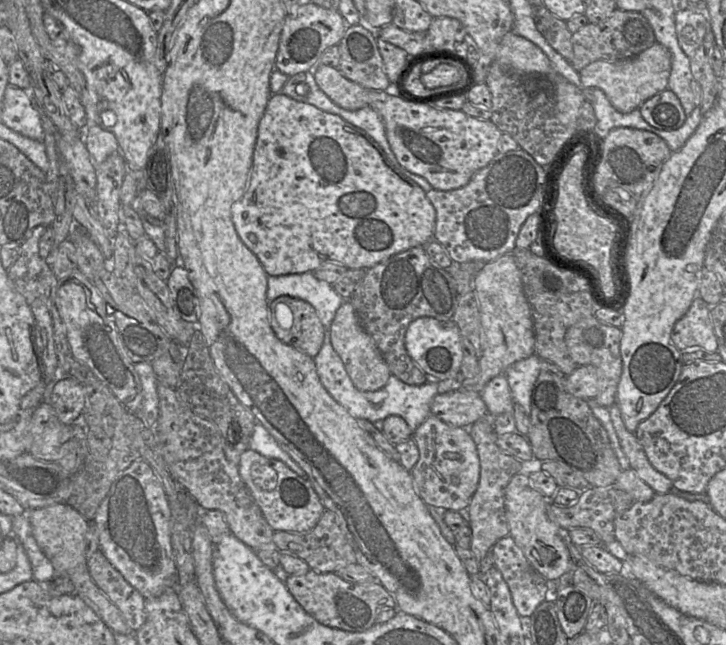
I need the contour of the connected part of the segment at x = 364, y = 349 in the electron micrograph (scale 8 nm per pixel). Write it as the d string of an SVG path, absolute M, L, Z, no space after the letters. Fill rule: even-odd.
M345 299L336 311L330 325L329 337L334 350L342 359L349 377L359 390L376 391L386 385L391 376L388 365L383 359L374 340L360 324L349 299Z

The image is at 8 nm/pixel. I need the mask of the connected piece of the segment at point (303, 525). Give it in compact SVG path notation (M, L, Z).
M245 450L238 471L265 520L274 531L305 533L314 528L325 508L308 479L298 476L282 461Z

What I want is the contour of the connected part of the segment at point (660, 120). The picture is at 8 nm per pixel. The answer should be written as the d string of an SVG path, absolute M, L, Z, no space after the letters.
M669 89L646 100L639 111L649 125L665 131L679 129L687 118L679 98Z

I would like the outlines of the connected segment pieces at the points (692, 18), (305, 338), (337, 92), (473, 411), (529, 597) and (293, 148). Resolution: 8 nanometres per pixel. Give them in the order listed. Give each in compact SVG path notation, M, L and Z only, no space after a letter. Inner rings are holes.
M690 10L680 11L675 15L675 27L679 46L691 58L709 30L708 18Z
M289 296L278 297L276 303L285 304L291 309L293 324L285 329L271 313L270 322L275 335L285 344L314 358L322 347L326 330L313 306L304 300Z
M317 65L313 76L319 88L339 107L356 111L367 106L367 89L345 78L338 68Z
M458 390L438 393L430 405L430 414L454 427L465 427L488 415L480 393Z
M509 535L498 540L491 548L494 565L500 571L511 592L513 604L519 616L531 617L535 609L546 600L547 579L545 579L527 560L523 551Z
M283 93L272 94L258 123L257 137L252 155L252 166L247 188L243 196L231 206L231 219L235 230L261 262L268 276L280 276L313 272L327 263L337 263L348 269L369 269L394 254L416 246L424 246L433 239L436 212L426 197L426 192L387 157L380 145L365 131L356 128L340 116L324 112L317 107L296 101Z

